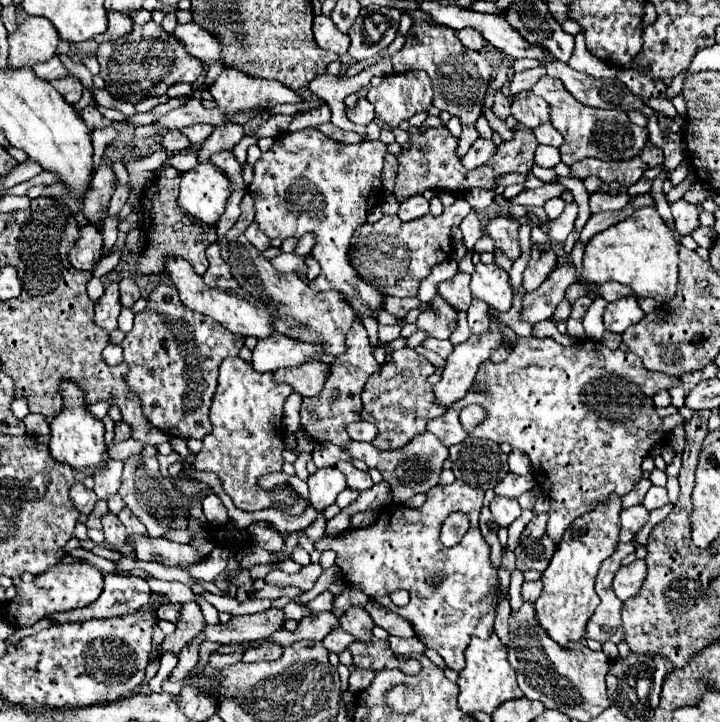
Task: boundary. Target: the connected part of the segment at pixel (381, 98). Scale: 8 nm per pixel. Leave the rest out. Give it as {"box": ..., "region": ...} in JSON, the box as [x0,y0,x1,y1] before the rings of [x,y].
{"box":[366,71,432,127],"region":[[[424,71],[388,75],[382,85],[368,89],[366,99],[374,105],[380,121],[398,127],[412,115],[432,107],[432,83]]]}

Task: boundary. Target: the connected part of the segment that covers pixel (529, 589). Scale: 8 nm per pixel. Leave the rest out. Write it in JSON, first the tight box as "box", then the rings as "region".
{"box":[522,581,542,603],"region":[[[540,581],[524,583],[524,585],[522,585],[522,599],[534,603],[534,601],[540,597],[540,589],[542,589],[542,583],[540,583]]]}

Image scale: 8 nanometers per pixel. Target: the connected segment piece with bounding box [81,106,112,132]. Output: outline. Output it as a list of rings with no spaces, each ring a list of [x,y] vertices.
[[[93,106],[84,108],[81,116],[91,132],[112,125],[112,121],[103,117]]]

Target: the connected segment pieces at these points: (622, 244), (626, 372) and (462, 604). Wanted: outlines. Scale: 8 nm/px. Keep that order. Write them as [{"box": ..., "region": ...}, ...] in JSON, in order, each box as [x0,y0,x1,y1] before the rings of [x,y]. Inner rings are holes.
[{"box":[582,207,678,303],"region":[[[642,207],[626,221],[594,235],[584,249],[582,277],[590,283],[616,281],[632,287],[636,297],[652,297],[658,303],[666,303],[676,295],[678,285],[678,241],[656,207]]]},{"box":[428,335,685,543],"region":[[[532,335],[518,337],[514,351],[508,355],[508,361],[484,361],[476,375],[476,391],[466,395],[460,403],[454,403],[454,407],[450,407],[442,417],[432,419],[432,423],[428,423],[428,429],[446,447],[456,445],[466,439],[458,419],[460,411],[472,404],[484,407],[488,411],[488,419],[474,431],[474,435],[498,443],[506,441],[530,457],[534,479],[550,497],[546,535],[554,543],[558,543],[562,533],[576,517],[594,511],[598,503],[608,503],[610,493],[616,493],[620,497],[630,493],[642,477],[642,459],[654,445],[666,443],[666,435],[674,427],[685,423],[679,413],[660,419],[652,405],[656,391],[672,389],[676,383],[678,379],[648,371],[634,353],[624,353],[620,349],[612,351],[602,343],[594,343],[592,339],[564,347],[554,339],[538,339]]]},{"box":[314,481,502,671],"region":[[[464,481],[440,485],[428,493],[428,499],[420,509],[388,505],[374,525],[348,529],[338,537],[324,535],[314,541],[314,549],[320,553],[326,549],[334,551],[336,565],[346,583],[410,621],[416,637],[426,647],[434,649],[450,669],[462,671],[464,647],[470,637],[488,639],[494,633],[496,605],[502,599],[498,569],[492,567],[490,547],[478,529],[482,501],[484,491],[474,489]],[[454,511],[470,515],[472,529],[456,547],[444,547],[440,543],[440,527]],[[396,589],[406,589],[410,593],[410,603],[406,607],[392,605],[390,593]]]}]

